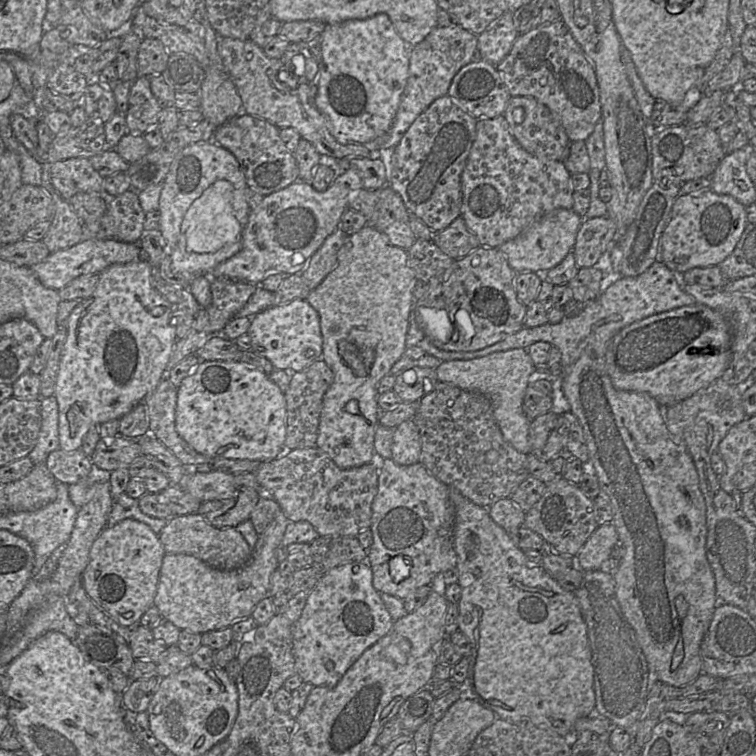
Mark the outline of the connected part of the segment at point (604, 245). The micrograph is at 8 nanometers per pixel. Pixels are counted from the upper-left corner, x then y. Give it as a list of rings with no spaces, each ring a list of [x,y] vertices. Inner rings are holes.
[[[608,216],[583,218],[578,229],[573,253],[579,268],[596,265],[614,243],[616,224]]]

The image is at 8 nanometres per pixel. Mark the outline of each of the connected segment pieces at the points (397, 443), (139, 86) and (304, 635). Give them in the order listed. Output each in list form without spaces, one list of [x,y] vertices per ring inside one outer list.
[[[412,419],[395,428],[391,459],[403,466],[420,462],[421,437]]]
[[[138,76],[129,92],[126,126],[128,133],[144,135],[150,126],[159,121],[162,105],[150,88],[149,77]]]
[[[367,561],[330,569],[309,592],[299,619],[292,625],[295,673],[313,686],[334,687],[360,655],[391,629],[391,618],[372,584]]]

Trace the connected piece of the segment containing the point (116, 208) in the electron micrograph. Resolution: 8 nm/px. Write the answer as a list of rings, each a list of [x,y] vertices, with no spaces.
[[[129,189],[117,196],[104,196],[106,211],[94,223],[84,223],[82,241],[89,239],[139,242],[144,229],[145,215],[138,192]]]

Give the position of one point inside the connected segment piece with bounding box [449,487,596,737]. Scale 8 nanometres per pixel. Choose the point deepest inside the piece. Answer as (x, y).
(530, 663)

